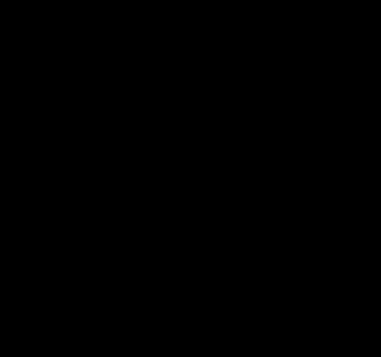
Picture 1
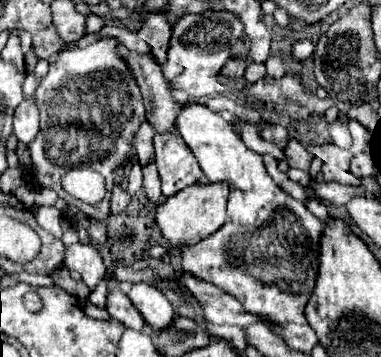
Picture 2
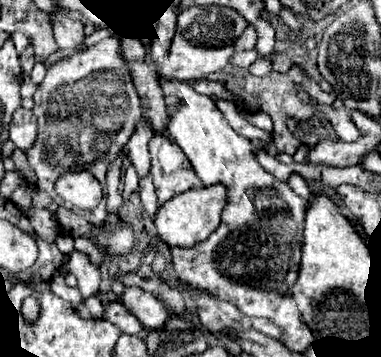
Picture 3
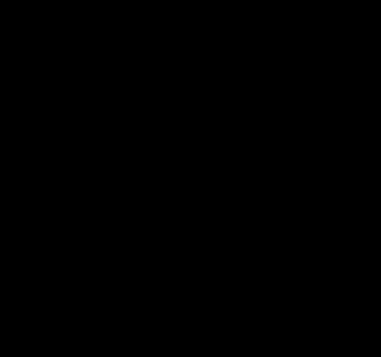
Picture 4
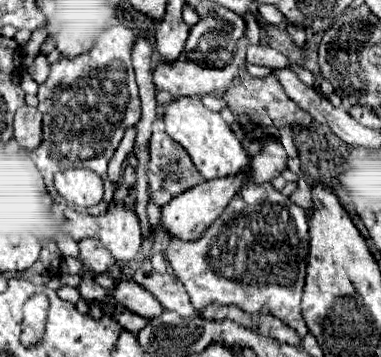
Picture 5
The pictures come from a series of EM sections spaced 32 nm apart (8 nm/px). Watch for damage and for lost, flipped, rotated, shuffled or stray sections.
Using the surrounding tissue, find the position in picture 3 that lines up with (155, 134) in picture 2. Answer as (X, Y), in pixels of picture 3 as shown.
(150, 139)

